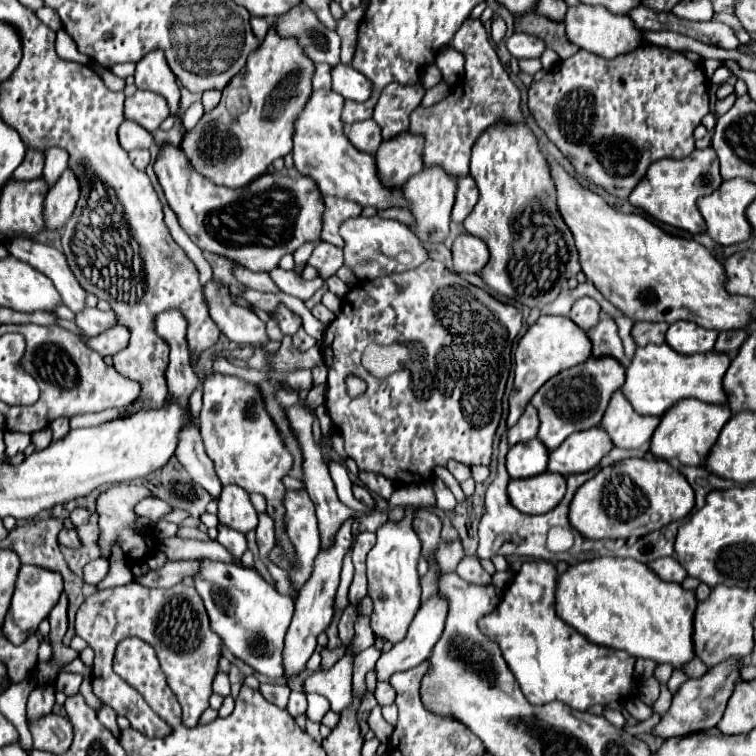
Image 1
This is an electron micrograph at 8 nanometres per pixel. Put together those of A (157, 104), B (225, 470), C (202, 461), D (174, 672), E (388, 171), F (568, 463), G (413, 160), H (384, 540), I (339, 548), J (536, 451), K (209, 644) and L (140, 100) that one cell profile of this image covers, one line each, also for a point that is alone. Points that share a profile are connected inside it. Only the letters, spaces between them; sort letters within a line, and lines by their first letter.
A L
B
C
D K
E G
F
H
I
J

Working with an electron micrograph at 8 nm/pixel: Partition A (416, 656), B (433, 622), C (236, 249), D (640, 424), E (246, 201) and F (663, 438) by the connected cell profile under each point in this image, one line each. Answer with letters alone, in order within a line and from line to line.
A B
C E
D
F

